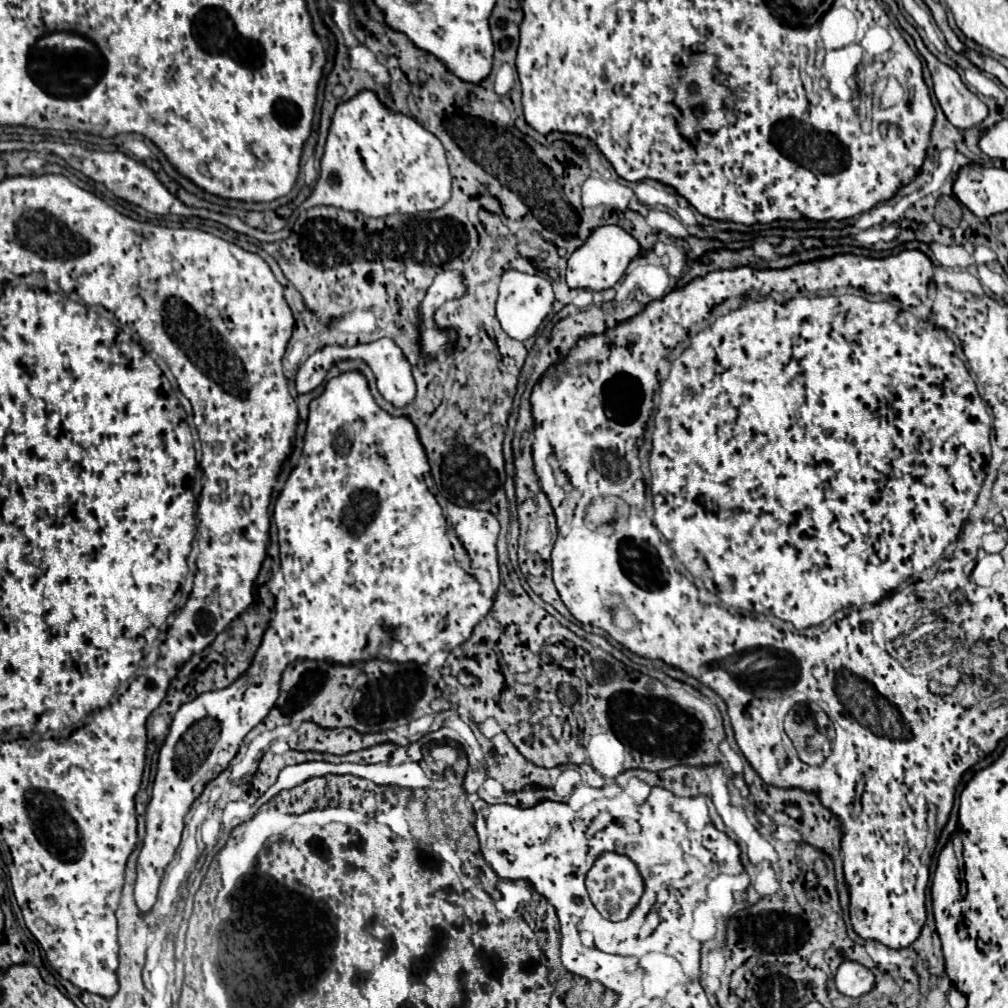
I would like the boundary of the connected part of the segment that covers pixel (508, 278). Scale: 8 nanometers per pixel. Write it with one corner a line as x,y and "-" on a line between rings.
507,270
499,284
499,300
497,300
497,318
503,330
515,340
527,340
535,336
543,318
551,312
553,306
553,290
547,280
533,274
523,274
519,270

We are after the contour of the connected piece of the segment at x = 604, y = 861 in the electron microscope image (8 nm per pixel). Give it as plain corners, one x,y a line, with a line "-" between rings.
607,852
607,854
599,856
597,862
593,864
593,868
589,870
587,892
591,896
593,906
599,910
599,914
603,918
619,922
619,920
625,920
631,914
631,910
637,906
637,902
643,894
643,878
641,878
637,866
627,856

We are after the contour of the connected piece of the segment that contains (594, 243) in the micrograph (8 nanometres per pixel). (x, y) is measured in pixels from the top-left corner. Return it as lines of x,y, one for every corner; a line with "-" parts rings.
609,224
609,226
595,228
591,236
585,240
585,244
581,244
581,248
577,248
569,260
575,260
575,262
579,260
579,278
583,278
581,286
591,288
591,290
605,290
605,288
615,286
621,280
627,264
637,254
639,254
637,240
631,234
627,234
623,228

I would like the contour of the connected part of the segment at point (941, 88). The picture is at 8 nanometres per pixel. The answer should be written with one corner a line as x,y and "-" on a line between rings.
919,42
919,52
923,54
927,68
931,72
933,78
933,92
935,98
943,110
943,114
947,116
947,120
965,130
971,128
975,124
979,124
981,120
987,118
987,106
979,100
977,94
973,94
961,80
961,76
947,64
939,62
927,48
923,42

